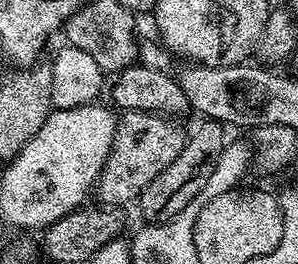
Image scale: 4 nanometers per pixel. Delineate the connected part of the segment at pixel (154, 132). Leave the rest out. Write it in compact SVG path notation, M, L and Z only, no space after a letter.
M124 110L118 115L113 144L97 183L97 194L99 190L104 207L119 208L124 205L122 202L134 203L143 189L181 156L185 130L175 122L178 121L149 110Z

